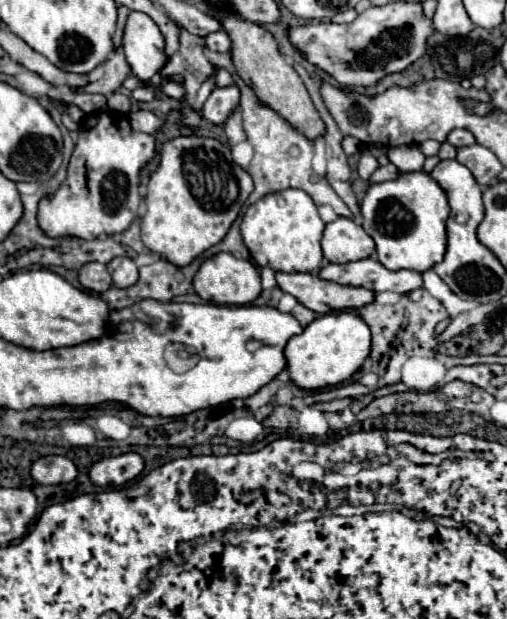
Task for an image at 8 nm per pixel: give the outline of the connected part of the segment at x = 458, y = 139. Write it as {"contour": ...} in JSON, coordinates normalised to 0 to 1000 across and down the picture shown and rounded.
{"contour":[[[895,208],[884,218],[884,231],[892,231],[895,237],[915,237],[915,234],[935,234],[939,225],[923,208]]]}

